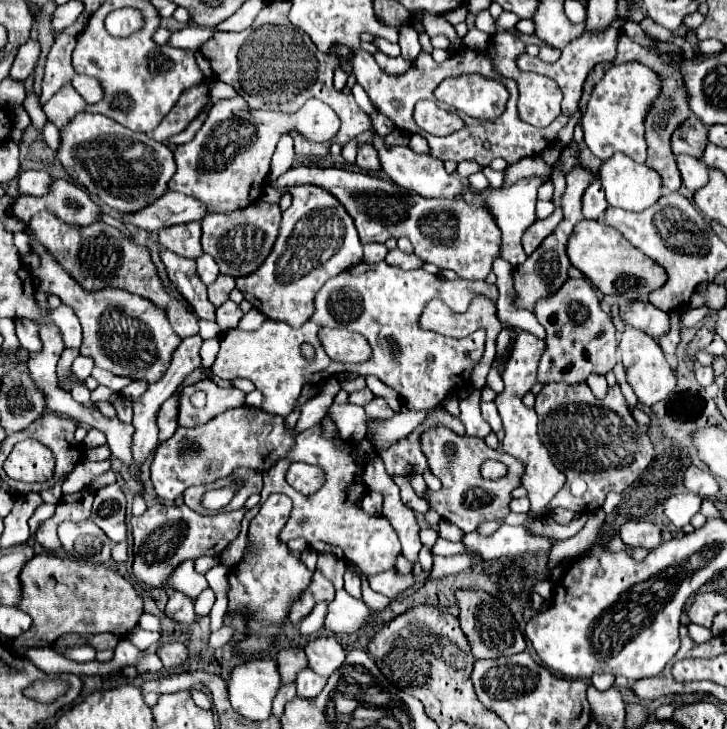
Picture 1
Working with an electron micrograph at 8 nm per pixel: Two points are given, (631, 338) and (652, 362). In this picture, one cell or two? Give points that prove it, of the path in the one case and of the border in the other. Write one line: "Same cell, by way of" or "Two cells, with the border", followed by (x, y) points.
Same cell, by way of (639, 351)

